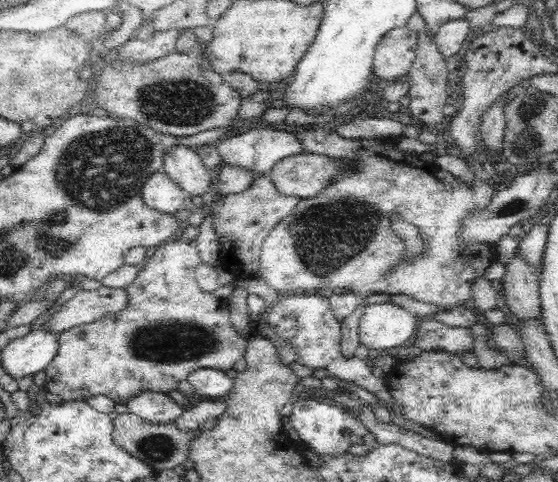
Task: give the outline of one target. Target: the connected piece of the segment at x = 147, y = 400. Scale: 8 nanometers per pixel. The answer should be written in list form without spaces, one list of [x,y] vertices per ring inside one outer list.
[[[144,390],[127,401],[128,411],[153,424],[173,422],[185,409],[168,394]]]

